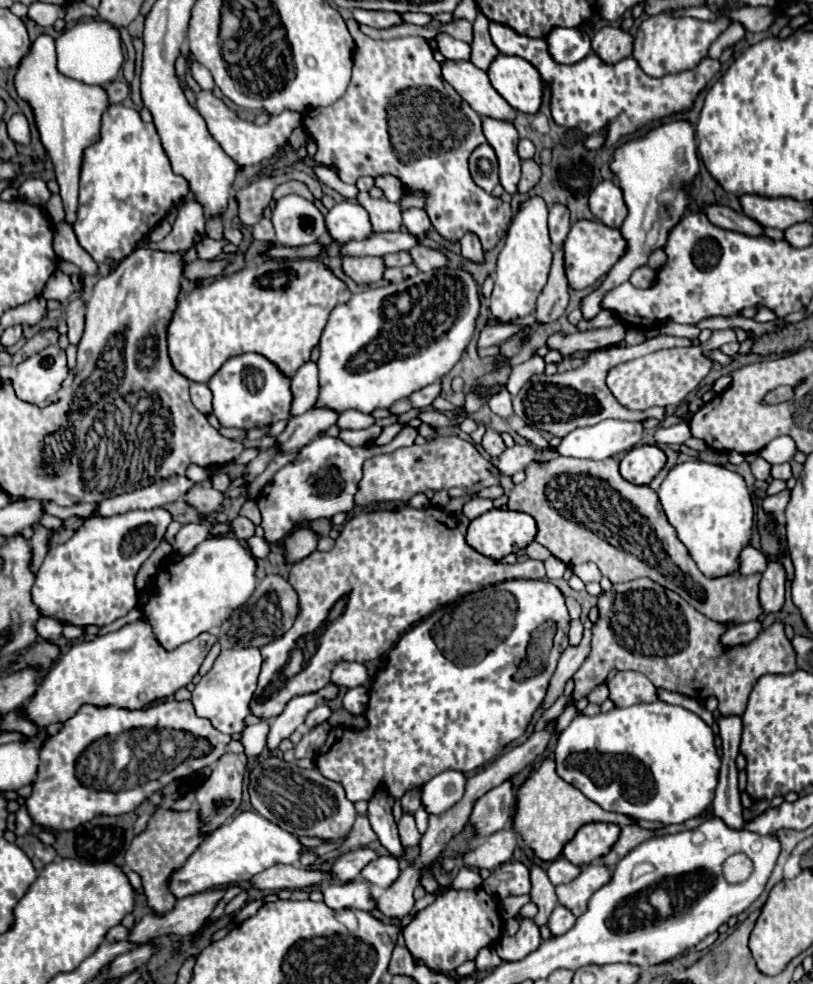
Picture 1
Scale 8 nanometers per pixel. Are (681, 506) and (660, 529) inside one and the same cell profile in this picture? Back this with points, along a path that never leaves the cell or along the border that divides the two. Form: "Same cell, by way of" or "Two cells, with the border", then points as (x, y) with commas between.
Two cells, with the border (657, 493), (668, 523), (676, 530), (676, 535), (678, 535), (680, 541), (690, 552), (690, 557), (696, 562), (698, 569)

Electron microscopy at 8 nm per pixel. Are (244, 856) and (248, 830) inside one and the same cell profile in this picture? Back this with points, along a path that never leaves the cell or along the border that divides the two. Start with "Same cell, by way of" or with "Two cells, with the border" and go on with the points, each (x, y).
Same cell, by way of (248, 843)

